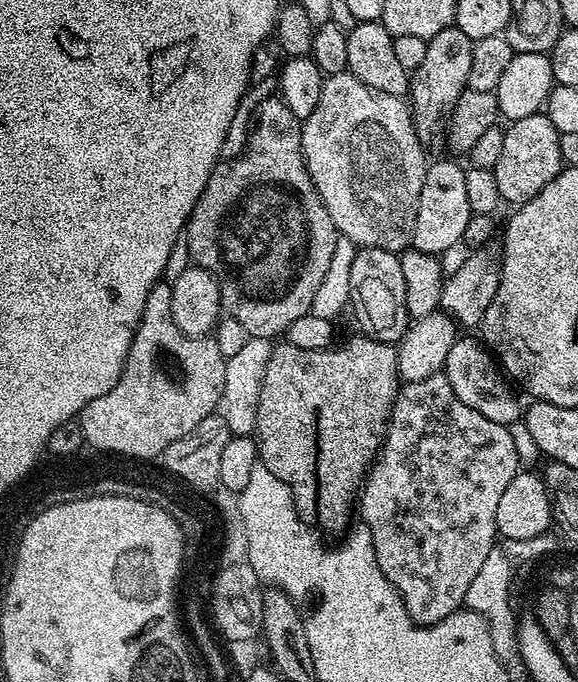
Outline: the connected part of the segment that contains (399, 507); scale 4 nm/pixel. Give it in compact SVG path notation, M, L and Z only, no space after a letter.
M443 371L430 374L430 378L422 378L422 382L407 382L396 394L396 401L392 407L392 417L388 419L388 432L384 436L384 446L380 450L378 459L369 471L358 496L358 516L370 530L372 545L378 566L382 574L398 590L402 602L408 611L412 623L421 626L431 626L442 622L450 614L461 611L465 607L466 590L470 590L470 582L478 575L482 562L486 562L486 554L490 554L497 547L498 533L495 519L497 517L498 502L505 493L506 486L516 474L521 471L520 452L516 449L516 440L512 437L513 429L507 424L490 422L478 410L466 406L454 394L454 386L450 386L450 378L444 376Z

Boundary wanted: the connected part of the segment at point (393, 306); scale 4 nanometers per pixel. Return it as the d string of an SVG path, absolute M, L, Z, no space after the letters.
M360 248L357 251L354 266L350 266L350 312L356 315L356 324L360 327L357 329L372 340L396 344L404 337L410 317L406 306L406 278L402 278L402 266L397 253L377 248Z

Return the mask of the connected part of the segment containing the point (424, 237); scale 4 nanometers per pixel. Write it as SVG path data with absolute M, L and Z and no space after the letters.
M435 159L429 163L426 178L422 182L422 194L418 198L418 218L414 222L411 247L415 251L441 254L461 243L466 222L470 222L474 214L466 192L467 171L465 165L461 164Z

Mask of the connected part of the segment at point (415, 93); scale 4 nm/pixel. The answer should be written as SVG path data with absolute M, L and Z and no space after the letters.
M455 26L446 30L438 30L434 38L423 45L424 53L420 56L420 65L410 76L410 107L416 132L421 141L429 142L436 135L441 135L441 121L451 112L456 99L467 89L470 78L470 54L474 41L466 38L462 30Z

